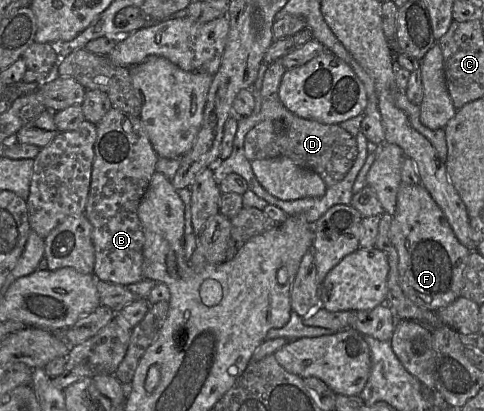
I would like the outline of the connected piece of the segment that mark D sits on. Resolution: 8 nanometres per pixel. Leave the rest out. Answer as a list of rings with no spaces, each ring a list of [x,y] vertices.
[[[281,60],[267,66],[261,88],[260,120],[245,136],[245,156],[249,161],[290,158],[299,167],[318,174],[326,186],[331,187],[343,180],[352,168],[358,154],[356,138],[339,124],[323,124],[301,118],[285,108],[279,98],[285,71]]]

